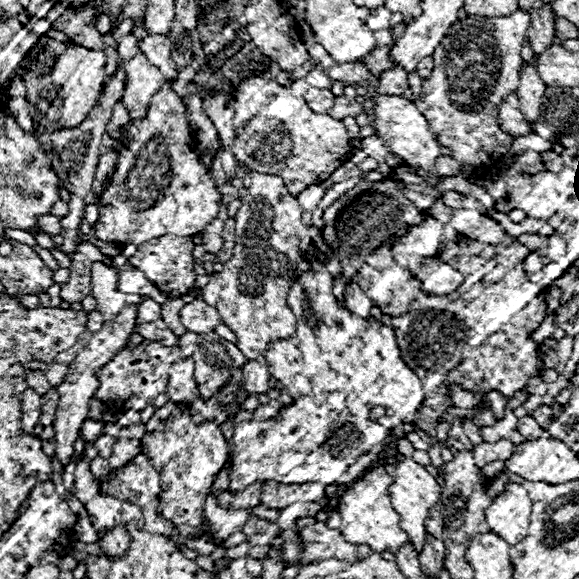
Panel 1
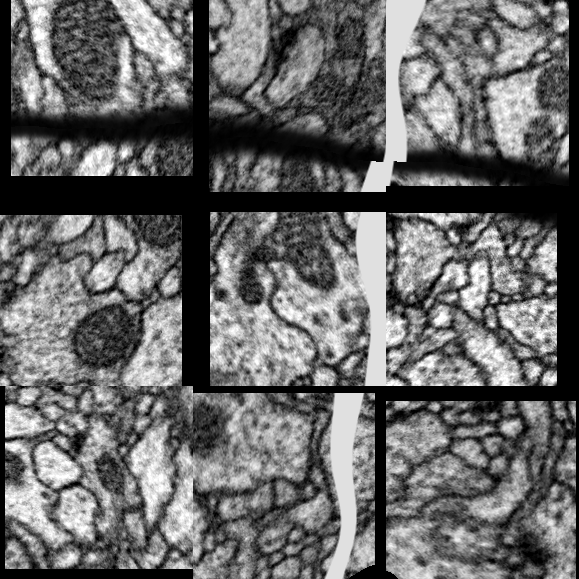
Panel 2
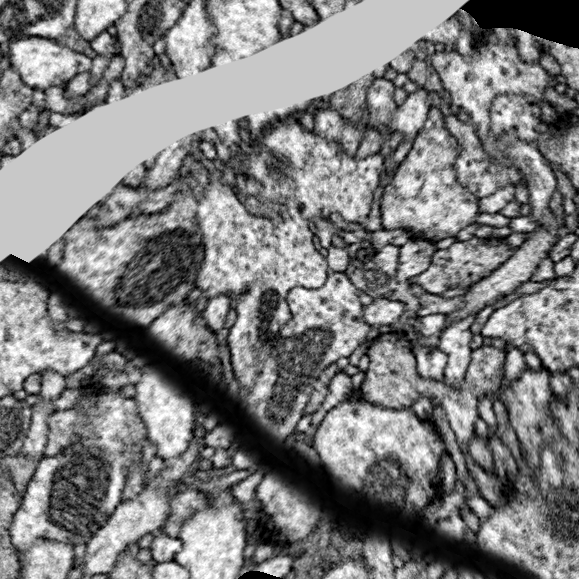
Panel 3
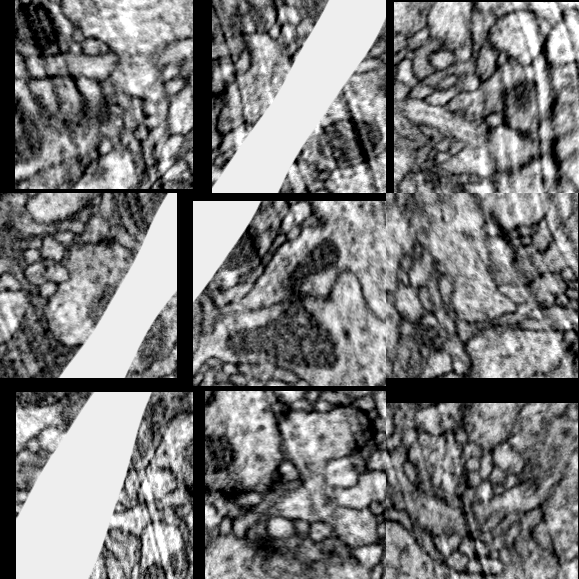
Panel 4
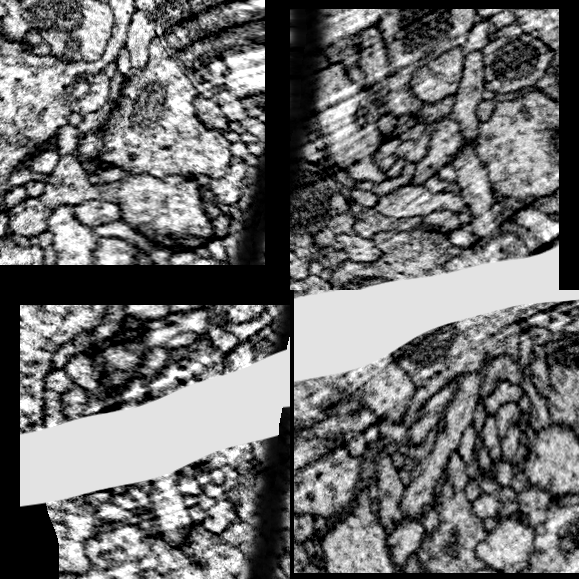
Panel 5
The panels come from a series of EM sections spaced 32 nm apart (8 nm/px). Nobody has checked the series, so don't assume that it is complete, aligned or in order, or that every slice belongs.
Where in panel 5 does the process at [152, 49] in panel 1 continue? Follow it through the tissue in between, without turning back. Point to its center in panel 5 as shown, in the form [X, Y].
[143, 1]

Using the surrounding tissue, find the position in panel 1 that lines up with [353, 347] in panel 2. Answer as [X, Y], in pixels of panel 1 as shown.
[229, 337]

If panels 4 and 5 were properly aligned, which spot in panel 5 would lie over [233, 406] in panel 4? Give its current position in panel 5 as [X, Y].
[198, 142]

